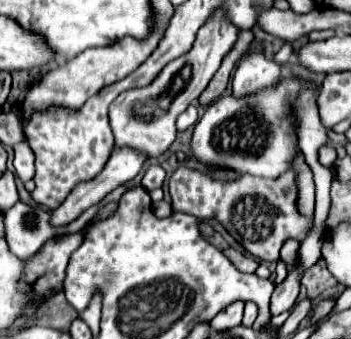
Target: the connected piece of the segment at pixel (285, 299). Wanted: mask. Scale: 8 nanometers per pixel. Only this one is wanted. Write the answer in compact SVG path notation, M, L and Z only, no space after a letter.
M297 261L297 267L293 273L287 275L287 279L275 287L273 291L273 297L271 297L271 315L279 315L283 311L291 311L293 305L297 303L297 295L299 295L299 281L301 281L301 275L299 275L299 261Z

